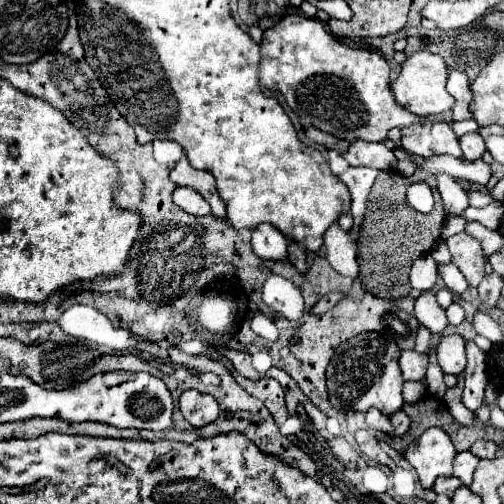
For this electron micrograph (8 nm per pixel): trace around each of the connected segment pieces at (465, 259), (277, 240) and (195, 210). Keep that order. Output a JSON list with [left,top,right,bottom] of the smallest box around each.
[[444,233,484,287],[252,223,288,259],[174,187,210,217]]

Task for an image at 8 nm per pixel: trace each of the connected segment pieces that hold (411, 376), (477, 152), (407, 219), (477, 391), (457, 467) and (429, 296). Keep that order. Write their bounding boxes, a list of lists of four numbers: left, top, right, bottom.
[[398,351,428,381],[460,131,486,159],[358,171,446,299],[462,341,486,411],[454,451,478,485],[414,291,448,333]]

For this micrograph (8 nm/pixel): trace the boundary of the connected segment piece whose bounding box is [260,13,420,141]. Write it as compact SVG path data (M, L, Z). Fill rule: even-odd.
M300 13L282 17L274 27L266 29L260 43L260 83L266 89L280 91L288 107L300 117L304 127L316 127L324 133L330 133L338 139L348 141L382 141L386 139L388 129L406 127L420 117L404 111L390 91L390 67L386 59L376 51L366 51L360 47L346 45L340 37L334 37L326 31L324 23L318 19L308 19Z

